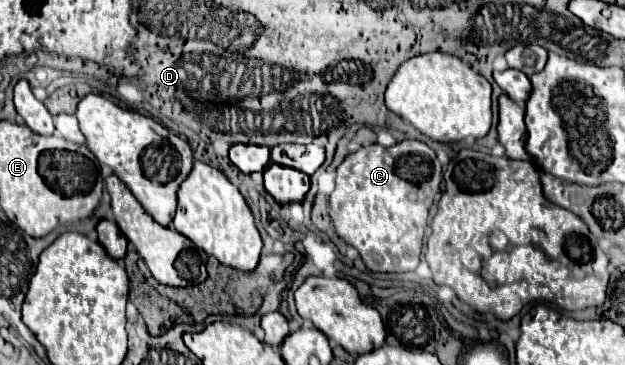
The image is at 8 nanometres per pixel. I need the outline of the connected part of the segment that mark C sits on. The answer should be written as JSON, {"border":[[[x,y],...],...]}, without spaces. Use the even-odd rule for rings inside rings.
{"border":[[[403,140],[391,148],[379,144],[363,146],[337,168],[335,190],[329,198],[329,216],[339,238],[357,248],[369,270],[409,272],[419,264],[421,238],[439,184],[441,164],[427,144]]]}

